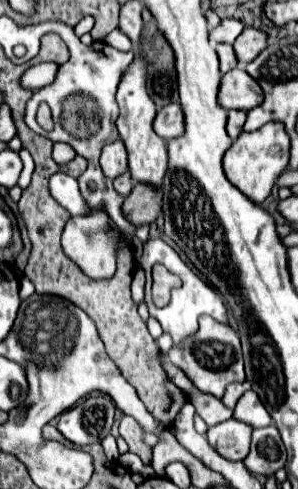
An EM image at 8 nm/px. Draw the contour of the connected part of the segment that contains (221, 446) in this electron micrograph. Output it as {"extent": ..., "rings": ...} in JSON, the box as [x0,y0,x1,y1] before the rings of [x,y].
{"extent":[205,421,253,461],"rings":[[[225,421],[215,427],[209,427],[205,437],[209,445],[231,461],[243,461],[245,453],[249,453],[249,435],[253,429],[249,425],[241,425],[241,421]]]}

